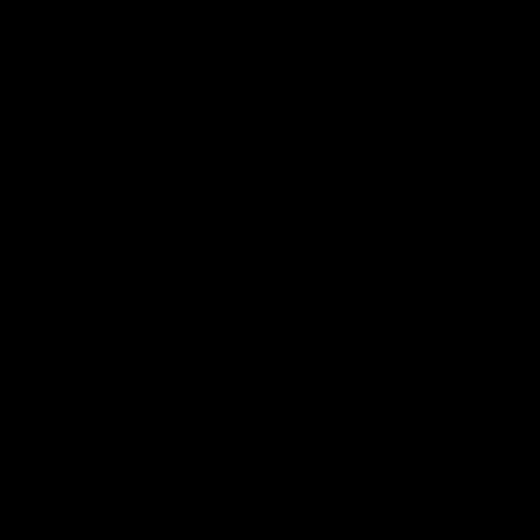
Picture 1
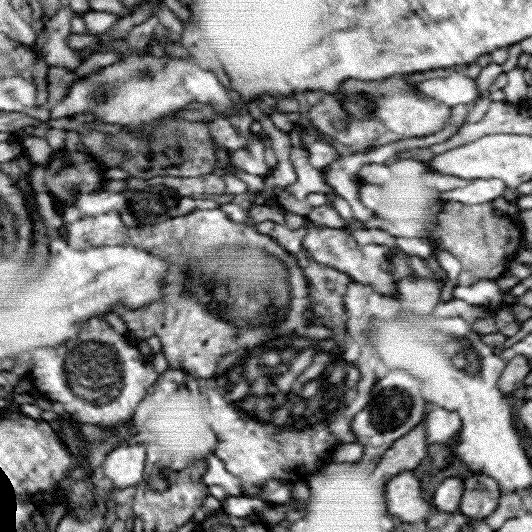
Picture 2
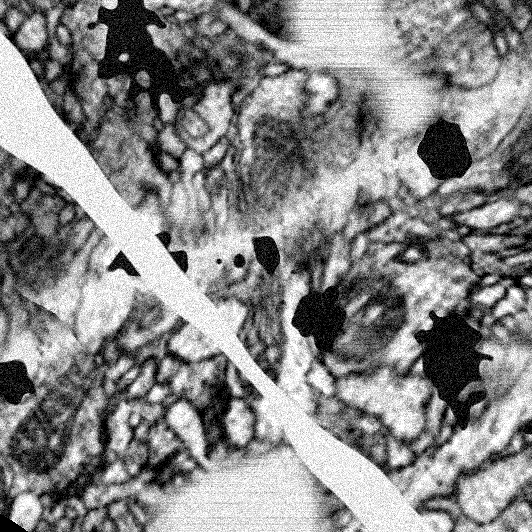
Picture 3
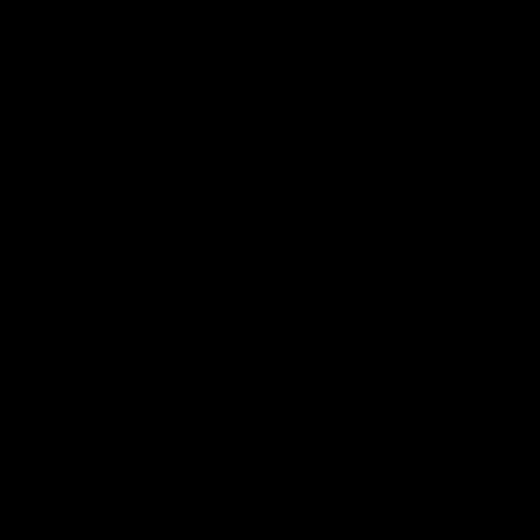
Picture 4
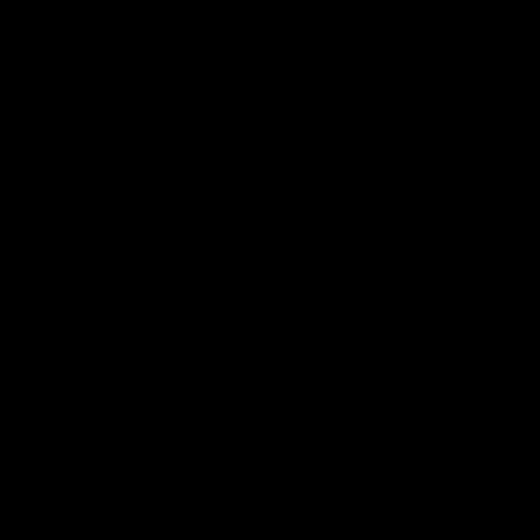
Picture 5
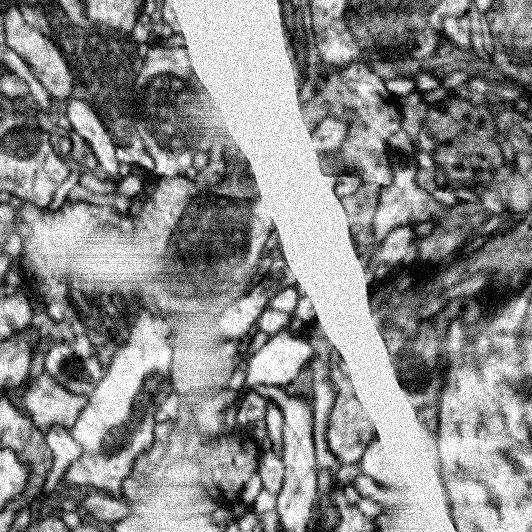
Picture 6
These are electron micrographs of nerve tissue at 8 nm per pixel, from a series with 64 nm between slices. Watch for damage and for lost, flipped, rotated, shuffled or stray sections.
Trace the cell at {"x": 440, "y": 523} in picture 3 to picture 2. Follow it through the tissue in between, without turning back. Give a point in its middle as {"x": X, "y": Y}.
{"x": 448, "y": 496}

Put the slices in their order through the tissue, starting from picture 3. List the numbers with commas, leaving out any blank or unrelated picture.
3, 6, 2

